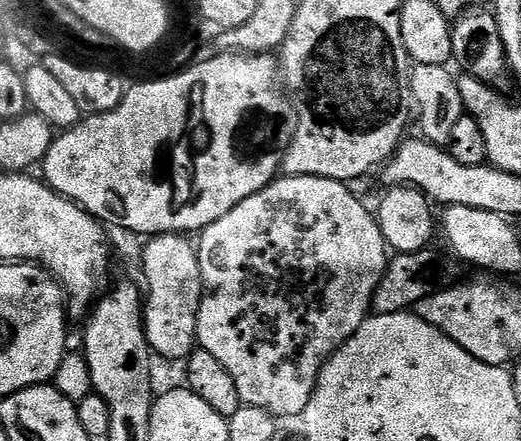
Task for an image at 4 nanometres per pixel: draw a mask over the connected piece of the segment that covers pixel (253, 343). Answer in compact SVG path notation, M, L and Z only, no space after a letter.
M283 175L276 178L265 189L253 193L253 197L245 197L241 205L229 209L221 221L213 221L198 236L197 250L201 277L203 278L203 300L199 306L197 317L197 333L195 338L198 346L204 347L233 377L237 384L237 393L241 393L241 401L249 407L263 408L270 415L280 420L302 416L309 405L309 397L313 397L313 389L317 377L321 373L323 364L343 346L347 340L357 333L357 329L372 314L371 302L377 293L377 285L381 285L381 277L385 277L385 269L389 262L389 244L379 228L379 220L371 211L351 192L352 188L346 183L325 177L312 175Z

